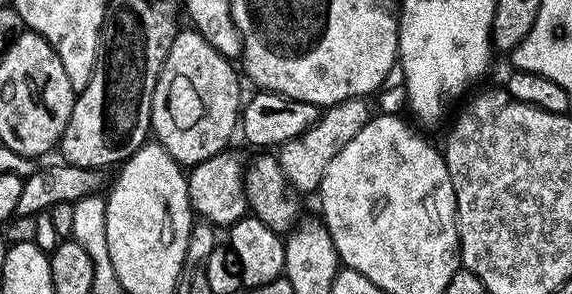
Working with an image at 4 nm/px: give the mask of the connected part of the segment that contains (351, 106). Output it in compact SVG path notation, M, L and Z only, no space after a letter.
M367 98L347 99L341 103L335 103L321 114L320 120L306 133L286 141L279 148L278 158L282 165L282 173L288 179L291 190L297 193L303 191L319 192L322 177L326 177L326 168L330 161L343 149L348 142L358 133L362 133L362 125L366 125L374 114L374 108L368 104Z

